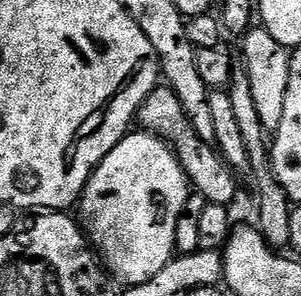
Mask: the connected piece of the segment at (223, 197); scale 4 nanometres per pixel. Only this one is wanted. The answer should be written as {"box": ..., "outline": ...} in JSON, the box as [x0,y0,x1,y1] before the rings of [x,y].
{"box":[139,86,237,205],"outline":[[[158,86],[145,99],[139,113],[139,124],[144,131],[160,134],[179,153],[181,164],[185,167],[192,187],[200,195],[207,197],[210,204],[232,205],[237,196],[237,180],[234,169],[219,155],[218,149],[211,144],[205,144],[199,137],[193,125],[189,122],[179,98],[168,86]]]}

